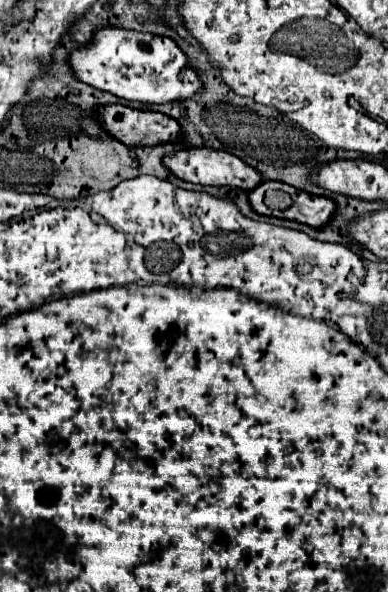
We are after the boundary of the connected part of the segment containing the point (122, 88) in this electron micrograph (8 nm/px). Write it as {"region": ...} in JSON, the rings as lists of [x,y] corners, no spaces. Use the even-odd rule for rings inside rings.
{"region":[[[96,29],[96,37],[92,37],[92,41],[88,41],[86,47],[70,51],[68,63],[70,63],[70,69],[78,81],[92,85],[100,91],[110,91],[112,95],[126,99],[126,101],[168,103],[168,101],[192,97],[202,87],[198,73],[188,67],[186,55],[172,39],[152,35],[152,33],[130,31],[130,29]]]}

